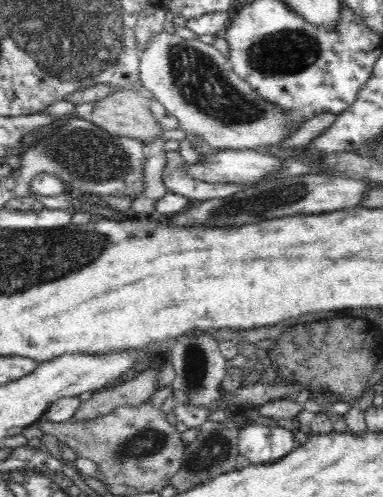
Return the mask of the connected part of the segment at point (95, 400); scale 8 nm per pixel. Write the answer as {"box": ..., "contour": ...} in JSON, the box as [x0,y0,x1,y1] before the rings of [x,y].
{"box":[72,368,160,422],"contour":[[[148,368],[131,380],[112,388],[104,388],[92,393],[92,397],[81,402],[72,422],[97,419],[120,406],[137,406],[150,399],[156,389],[156,379],[160,370]]]}

